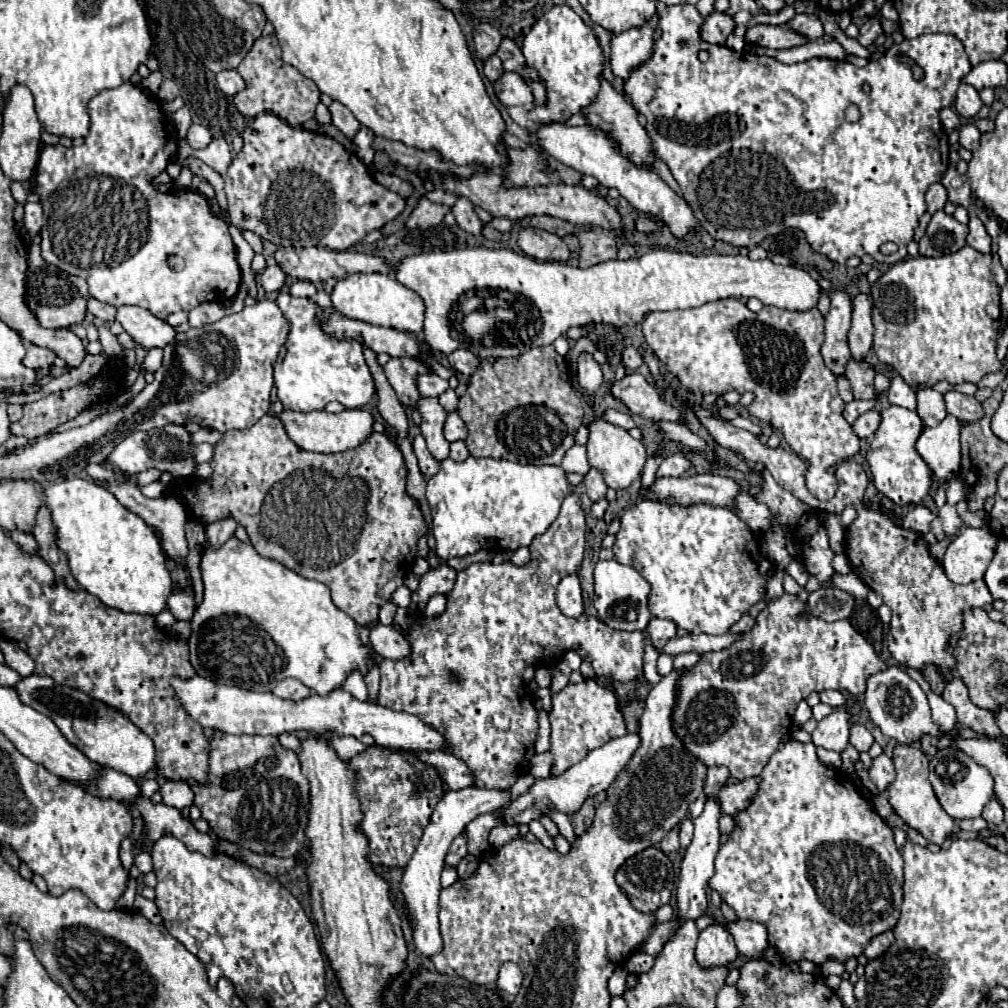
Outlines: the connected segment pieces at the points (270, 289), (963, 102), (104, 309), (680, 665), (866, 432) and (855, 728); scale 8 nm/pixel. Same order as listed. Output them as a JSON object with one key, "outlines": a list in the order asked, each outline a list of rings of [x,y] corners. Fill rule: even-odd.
{"outlines":[[[[274,265],[274,267],[266,267],[262,273],[260,273],[260,283],[262,287],[266,289],[266,293],[274,293],[274,291],[280,291],[284,287],[284,279],[286,279],[286,273]]],[[[962,83],[962,85],[958,87],[958,95],[956,95],[956,103],[954,103],[954,107],[956,107],[956,111],[958,111],[960,117],[964,117],[964,119],[972,119],[972,117],[980,111],[980,107],[982,107],[982,99],[980,99],[978,91],[976,91],[972,85]]],[[[90,299],[88,301],[88,311],[100,319],[100,321],[106,321],[106,323],[112,323],[116,319],[116,307],[114,305],[108,305],[108,303],[100,303],[96,299]]],[[[682,653],[682,655],[674,657],[674,667],[676,669],[690,669],[698,663],[698,659],[700,659],[698,653]]],[[[872,409],[872,411],[866,411],[864,415],[860,415],[858,419],[856,419],[856,423],[852,425],[852,429],[854,429],[854,433],[860,437],[860,439],[868,439],[868,437],[872,437],[874,435],[874,431],[878,429],[878,425],[880,425],[880,413],[876,411],[876,409]]],[[[854,723],[852,725],[852,733],[850,733],[850,745],[854,745],[858,751],[868,751],[874,743],[874,737],[872,733],[860,725],[860,723]]]]}

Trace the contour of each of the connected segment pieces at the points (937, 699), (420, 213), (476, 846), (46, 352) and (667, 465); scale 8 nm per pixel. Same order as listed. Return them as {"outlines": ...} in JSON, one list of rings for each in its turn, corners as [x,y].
{"outlines":[[[[906,669],[906,671],[908,671],[910,677],[916,679],[916,681],[920,683],[920,687],[924,689],[924,693],[926,693],[926,697],[928,697],[928,703],[930,703],[934,723],[939,726],[942,732],[952,730],[954,725],[956,725],[956,712],[954,707],[950,707],[950,703],[946,703],[940,695],[936,695],[936,693],[930,689],[930,685],[928,685],[916,671],[910,671],[910,669]]],[[[420,197],[416,209],[412,211],[412,215],[406,221],[408,229],[428,229],[428,227],[436,227],[442,223],[444,215],[450,211],[450,207],[444,205],[436,205],[432,201],[428,201],[426,197]]],[[[486,813],[486,815],[478,815],[472,823],[468,823],[466,827],[466,835],[468,835],[468,849],[472,855],[480,857],[486,849],[488,849],[488,835],[490,835],[490,829],[496,827],[500,821],[492,815],[492,813]]],[[[28,345],[26,347],[26,357],[22,359],[22,363],[34,371],[40,371],[40,369],[48,369],[52,365],[52,361],[56,359],[56,355],[50,351],[50,349],[44,349],[44,347],[36,347],[36,345]]],[[[672,453],[662,461],[656,477],[680,477],[688,469],[690,469],[688,455],[686,453]]]]}

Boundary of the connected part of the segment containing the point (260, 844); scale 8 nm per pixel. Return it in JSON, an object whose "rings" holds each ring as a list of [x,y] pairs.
{"rings":[[[214,731],[214,737],[210,739],[210,769],[208,769],[208,783],[194,783],[194,805],[202,811],[202,819],[208,821],[210,829],[216,833],[218,839],[236,843],[248,851],[254,851],[258,855],[276,855],[276,857],[294,857],[304,851],[308,851],[308,837],[306,837],[306,827],[308,827],[308,815],[310,815],[310,783],[300,771],[300,761],[298,755],[278,743],[278,737],[262,737],[262,735],[228,735],[222,731]]]}

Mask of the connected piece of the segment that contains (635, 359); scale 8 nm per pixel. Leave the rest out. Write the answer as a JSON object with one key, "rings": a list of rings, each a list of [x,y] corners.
{"rings":[[[630,345],[630,347],[626,347],[626,351],[624,351],[624,355],[622,355],[622,359],[624,359],[624,365],[626,365],[626,369],[630,369],[630,371],[636,371],[644,361],[642,361],[642,355]]]}

